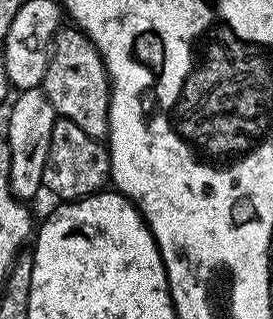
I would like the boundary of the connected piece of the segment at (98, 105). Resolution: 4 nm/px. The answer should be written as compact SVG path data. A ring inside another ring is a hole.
M60 28L51 46L51 58L43 76L42 91L53 103L59 117L77 123L85 135L103 141L106 138L107 116L111 106L111 80L107 78L107 68L103 57L97 51L87 34L78 28Z

